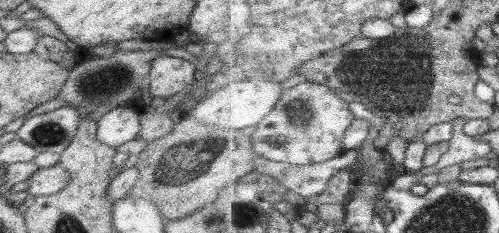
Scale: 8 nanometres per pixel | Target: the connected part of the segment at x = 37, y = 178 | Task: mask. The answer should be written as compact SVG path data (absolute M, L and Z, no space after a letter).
M61 164L52 167L39 167L26 180L29 182L26 192L32 198L55 194L63 190L63 186L67 186L69 180L71 180L71 174Z

